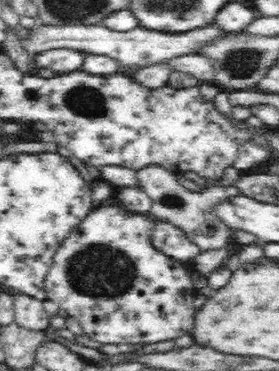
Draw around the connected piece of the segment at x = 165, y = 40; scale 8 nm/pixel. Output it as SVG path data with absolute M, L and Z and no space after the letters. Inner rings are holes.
M37 23L33 29L32 37L28 36L26 40L21 40L23 46L28 49L28 53L32 55L53 48L68 48L84 55L107 56L116 60L120 65L127 67L136 65L138 68L162 63L175 56L194 53L200 45L206 44L222 34L222 31L214 25L189 31L184 35L146 31L146 28L140 26L129 32L113 32L110 31L110 28L101 25L45 26Z

